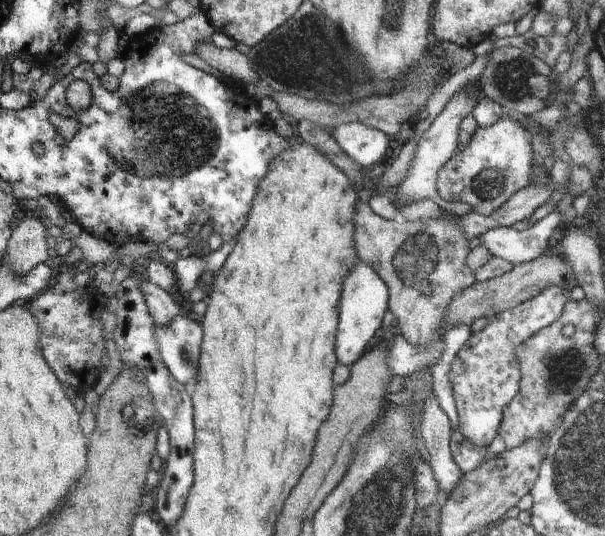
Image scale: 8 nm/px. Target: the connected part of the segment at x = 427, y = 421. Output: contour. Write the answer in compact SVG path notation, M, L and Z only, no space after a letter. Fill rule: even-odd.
M433 394L428 396L424 404L421 419L420 434L430 454L428 464L439 492L442 492L443 497L445 494L446 498L460 482L463 474L454 463L449 448L451 424Z

